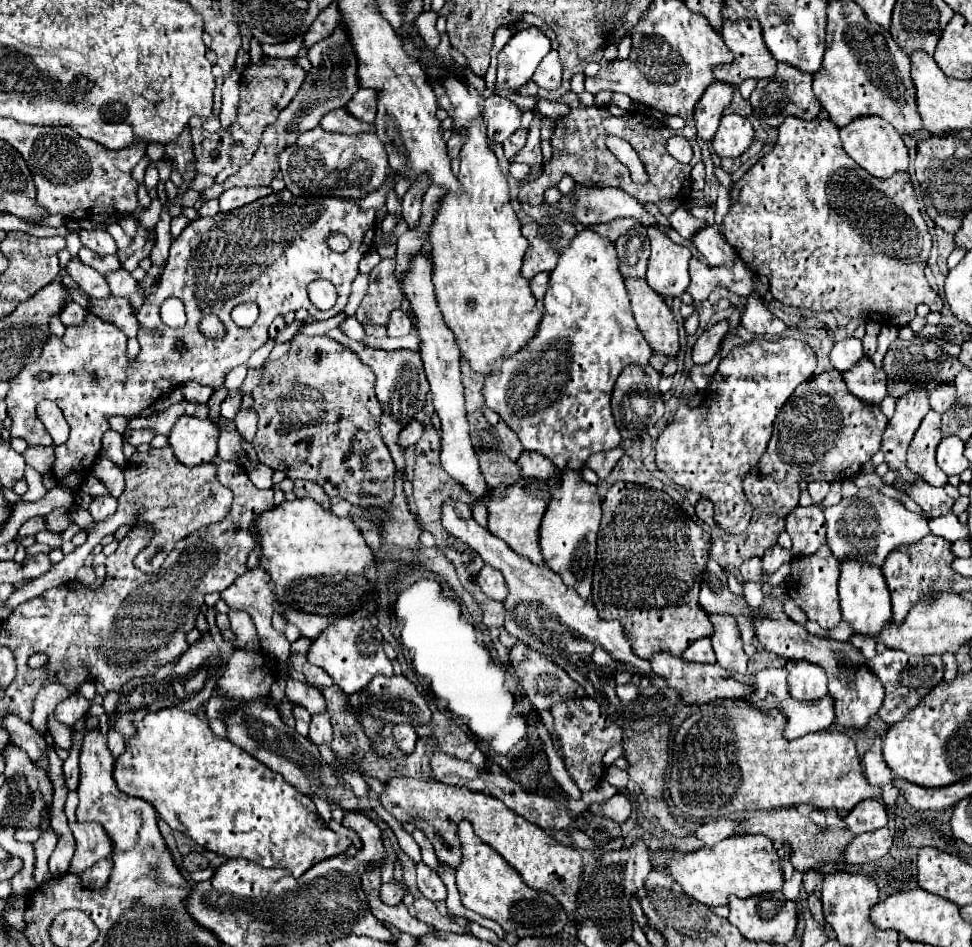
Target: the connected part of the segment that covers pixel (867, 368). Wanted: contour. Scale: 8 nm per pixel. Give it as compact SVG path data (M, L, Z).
M867 357L861 359L847 373L843 373L843 381L847 383L851 395L855 395L859 401L865 401L871 407L879 407L883 397L887 395L883 369L875 369Z

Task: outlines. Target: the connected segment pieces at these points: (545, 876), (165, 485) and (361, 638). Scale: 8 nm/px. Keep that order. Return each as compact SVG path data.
M395 777L387 783L383 795L379 797L381 805L395 815L401 823L409 821L419 827L427 839L433 843L439 861L457 867L459 865L459 839L457 839L457 825L463 819L469 819L475 827L479 839L491 845L505 861L517 869L521 879L537 891L551 893L569 917L575 917L577 905L577 889L579 881L583 881L583 859L577 849L561 845L541 827L529 823L521 815L507 809L495 797L485 793L473 793L465 787L451 787L441 785L439 781L421 781L411 777Z
M169 447L163 449L149 449L147 453L133 453L131 459L125 465L125 491L119 497L119 507L117 511L107 517L105 521L97 523L91 531L87 541L81 547L75 547L71 555L65 555L65 559L57 565L53 565L45 575L29 581L23 589L13 591L13 595L7 599L7 607L17 607L23 601L29 601L37 597L39 593L59 587L67 581L75 579L75 573L79 567L83 567L87 555L93 551L93 547L107 535L115 533L121 525L147 525L151 527L151 541L149 541L149 551L141 551L135 559L135 567L141 569L143 573L155 573L165 557L171 553L171 549L181 541L183 537L191 535L193 531L207 527L211 523L219 523L225 519L225 515L231 509L233 493L223 487L217 481L217 467L207 463L207 465L197 465L197 467L185 467L181 465Z
M335 617L333 623L323 629L323 633L319 633L319 637L311 643L309 651L307 651L307 661L311 665L317 665L321 669L325 669L331 679L345 691L345 693L357 693L363 687L367 687L367 683L383 673L387 677L393 675L393 665L387 659L383 645L381 645L383 637L381 631L373 625L371 619L359 619L359 621L351 621L349 617Z

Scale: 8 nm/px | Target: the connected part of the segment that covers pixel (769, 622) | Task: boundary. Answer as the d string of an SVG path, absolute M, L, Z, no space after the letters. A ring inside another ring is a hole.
M765 599L765 611L769 611L767 617L763 617L763 619L753 617L755 633L757 633L759 641L763 643L763 647L769 653L789 657L789 659L805 659L805 661L811 661L811 663L819 665L821 669L825 669L825 673L829 677L829 695L835 701L835 723L843 725L843 727L863 729L869 723L869 719L881 709L885 689L879 683L879 679L865 665L861 665L861 659L863 659L861 653L851 643L827 641L821 637L811 639L809 633L805 631L805 627L793 623L785 613L779 613L773 619L773 601L771 599Z

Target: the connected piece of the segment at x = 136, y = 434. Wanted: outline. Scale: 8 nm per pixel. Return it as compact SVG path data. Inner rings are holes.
M137 429L137 431L131 431L131 433L129 433L129 443L131 443L133 447L137 447L137 445L141 445L141 443L151 443L155 435L157 435L157 433L155 433L153 429Z

